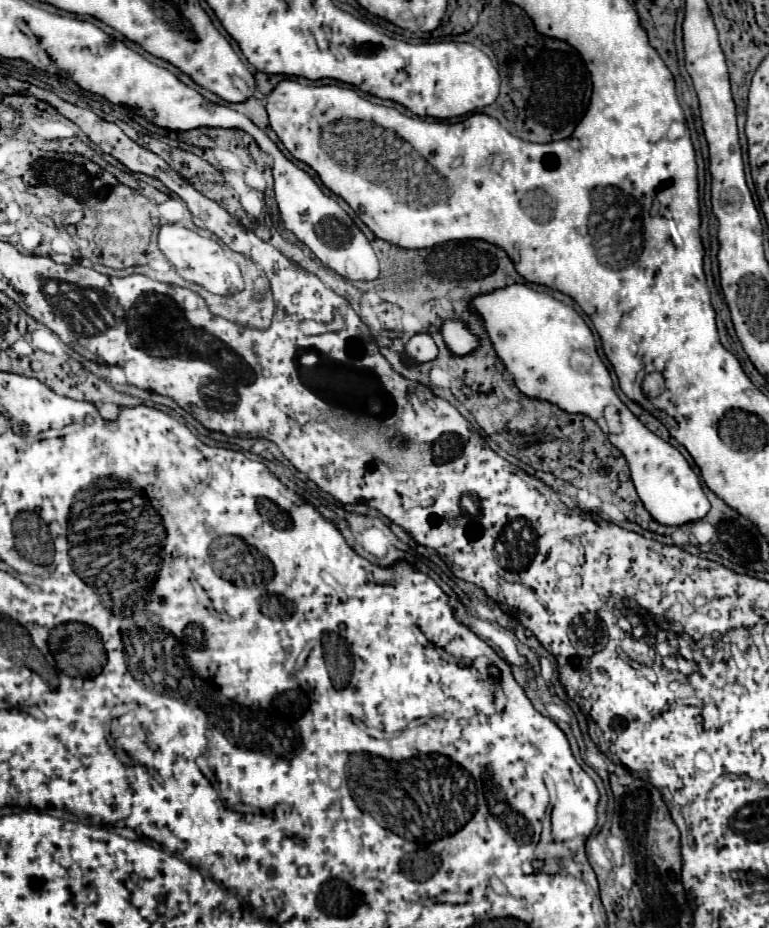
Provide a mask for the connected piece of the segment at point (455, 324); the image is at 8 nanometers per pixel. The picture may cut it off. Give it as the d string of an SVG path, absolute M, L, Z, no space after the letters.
M447 321L447 323L443 325L443 339L445 339L447 347L449 347L453 353L457 353L457 355L465 355L465 353L473 351L475 345L477 345L475 337L473 337L473 335L469 333L469 329L467 329L463 323L459 323L459 321Z

